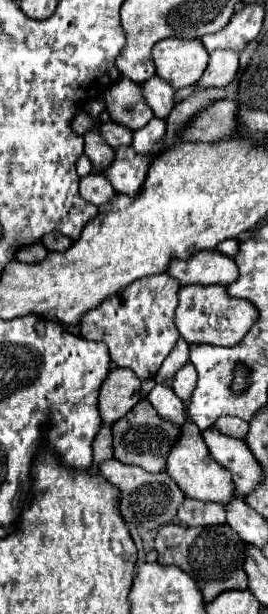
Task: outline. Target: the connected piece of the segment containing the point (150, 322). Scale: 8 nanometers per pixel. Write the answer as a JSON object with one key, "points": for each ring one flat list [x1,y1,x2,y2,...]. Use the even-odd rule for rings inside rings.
{"points":[[168,273,138,279,122,295,110,297,100,307,88,311,82,317,80,335,90,341,104,341,110,349,112,361,118,363,118,367,132,369,140,379,154,377,180,337,174,325,178,291,180,283,176,283,176,279]]}

